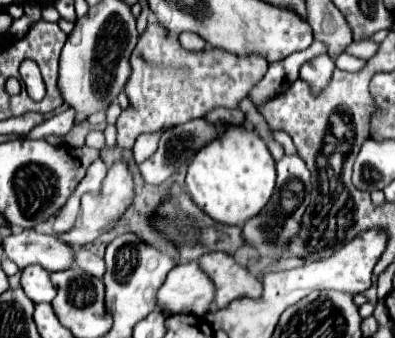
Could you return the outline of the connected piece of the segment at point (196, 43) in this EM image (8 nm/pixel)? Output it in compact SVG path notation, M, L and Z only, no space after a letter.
M180 33L178 39L180 39L180 45L184 49L188 49L188 51L200 51L200 49L204 49L206 46L204 39L198 37L198 35L194 35L194 33Z

